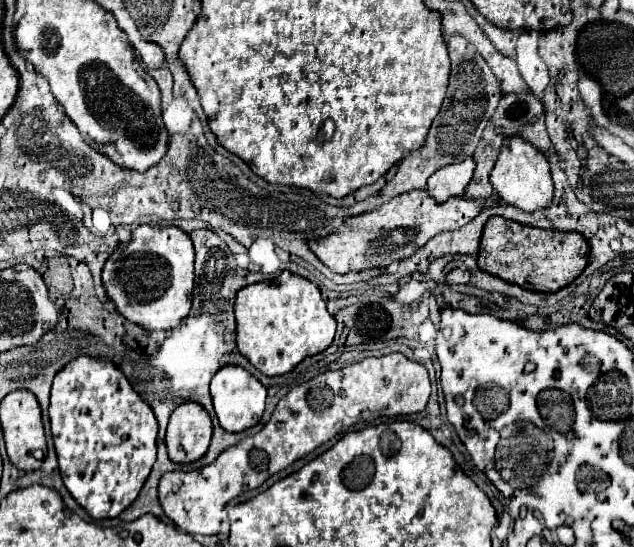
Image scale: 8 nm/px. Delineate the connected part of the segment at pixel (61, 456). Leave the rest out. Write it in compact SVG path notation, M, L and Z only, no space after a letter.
M80 355L56 373L48 415L60 473L72 497L94 519L118 517L138 497L156 461L158 421L154 411L132 391L114 363Z

